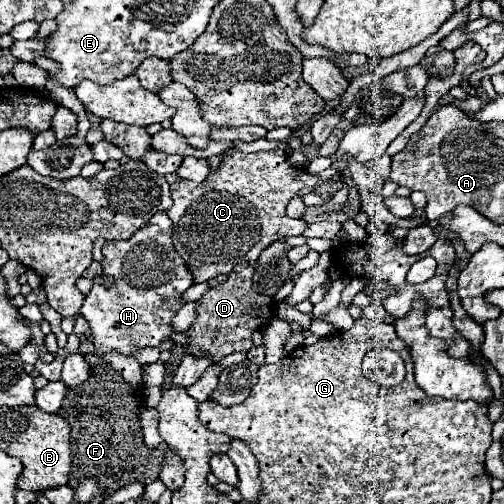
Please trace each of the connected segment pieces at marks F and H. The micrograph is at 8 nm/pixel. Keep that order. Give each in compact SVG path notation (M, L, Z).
M111 366L91 368L91 376L83 384L67 390L57 414L71 424L73 464L69 486L73 492L79 492L83 482L95 482L103 490L117 490L131 482L141 482L145 486L159 476L165 446L157 450L145 446L137 418L141 406L143 400Z
M157 212L145 228L139 228L129 240L109 240L103 246L103 274L113 276L113 288L105 288L101 276L93 278L93 288L85 296L79 314L87 320L95 352L133 354L143 348L159 346L175 334L171 320L185 304L183 292L193 286L193 274L171 242L171 220L167 212Z

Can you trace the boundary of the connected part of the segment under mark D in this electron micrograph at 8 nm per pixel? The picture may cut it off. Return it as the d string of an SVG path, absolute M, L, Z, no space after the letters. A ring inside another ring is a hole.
M247 266L241 272L229 272L225 276L217 276L209 280L211 288L201 298L197 320L189 328L187 352L205 354L205 356L211 354L211 358L217 362L219 358L231 352L249 350L253 346L251 342L253 330L265 328L273 318L273 300L269 296L253 292L251 278L253 278L253 268Z

